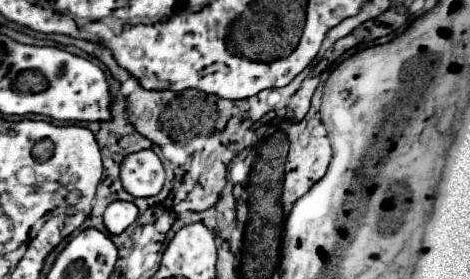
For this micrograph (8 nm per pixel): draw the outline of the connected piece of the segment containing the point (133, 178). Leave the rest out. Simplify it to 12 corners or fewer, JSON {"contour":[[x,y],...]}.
{"contour":[[151,149],[124,158],[120,179],[134,197],[160,193],[166,175]]}

